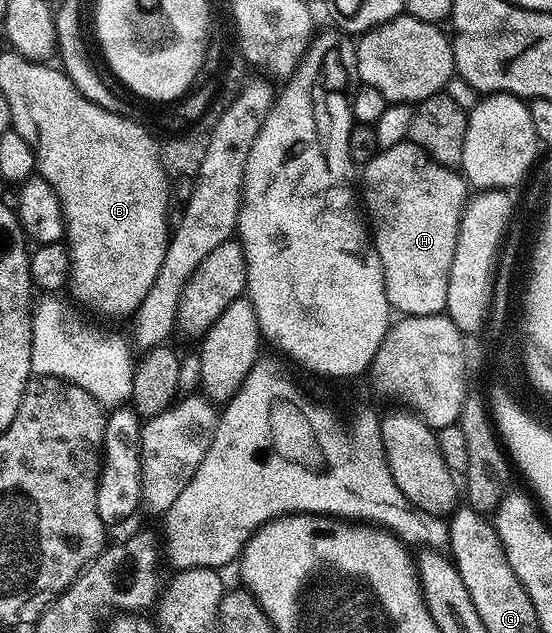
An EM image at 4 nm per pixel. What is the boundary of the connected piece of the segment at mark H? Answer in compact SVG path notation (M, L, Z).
M411 141L377 150L375 157L363 164L362 171L362 203L382 261L388 304L401 316L441 314L460 218L470 195L465 180L453 168L438 165Z

